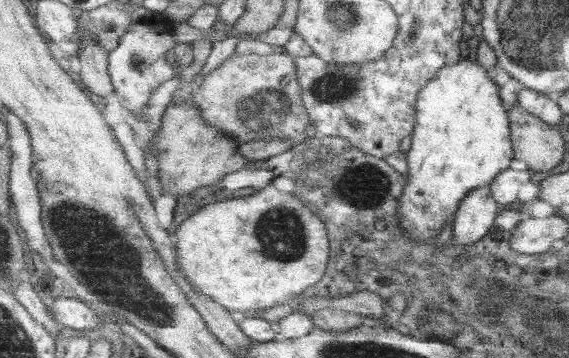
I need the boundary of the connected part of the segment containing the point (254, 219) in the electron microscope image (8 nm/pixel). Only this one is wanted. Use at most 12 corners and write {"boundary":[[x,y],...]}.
{"boundary":[[275,184],[181,224],[181,272],[231,314],[321,282],[327,224]]}

